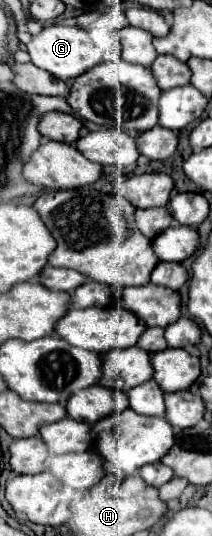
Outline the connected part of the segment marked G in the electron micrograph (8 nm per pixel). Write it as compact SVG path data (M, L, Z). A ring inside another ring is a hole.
M61 24L45 26L41 34L31 38L31 42L27 44L27 52L35 66L47 70L51 76L59 80L71 80L101 62L101 54L95 50L87 32L77 26L61 26Z

